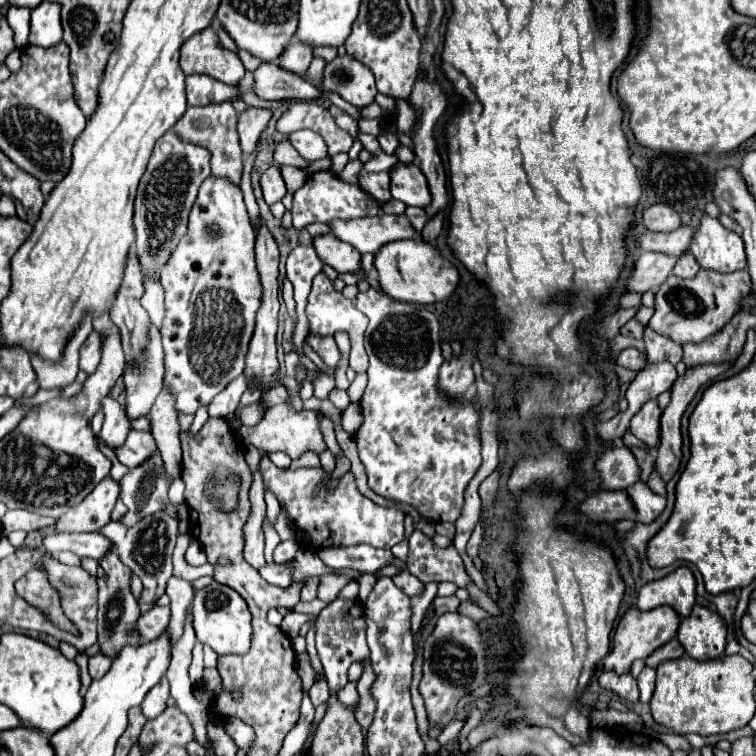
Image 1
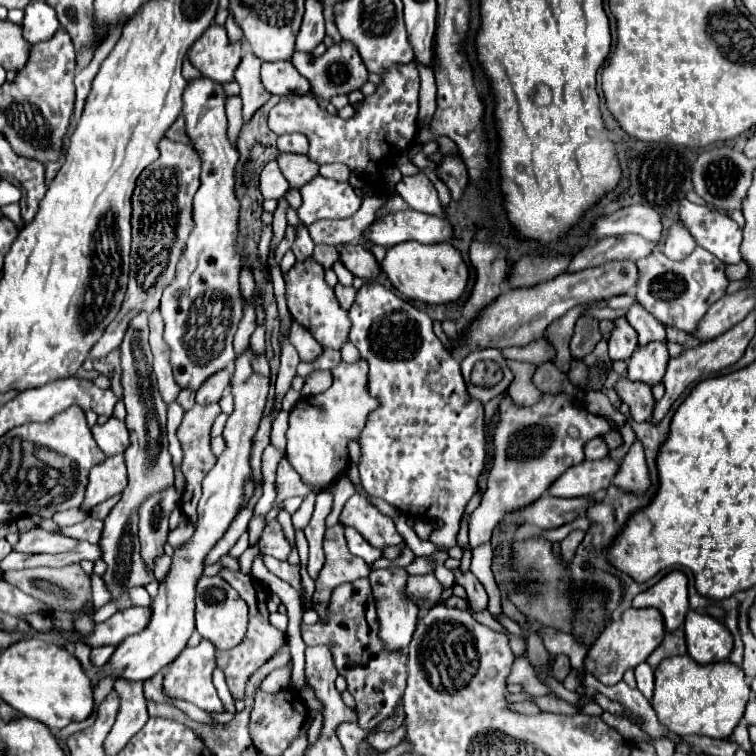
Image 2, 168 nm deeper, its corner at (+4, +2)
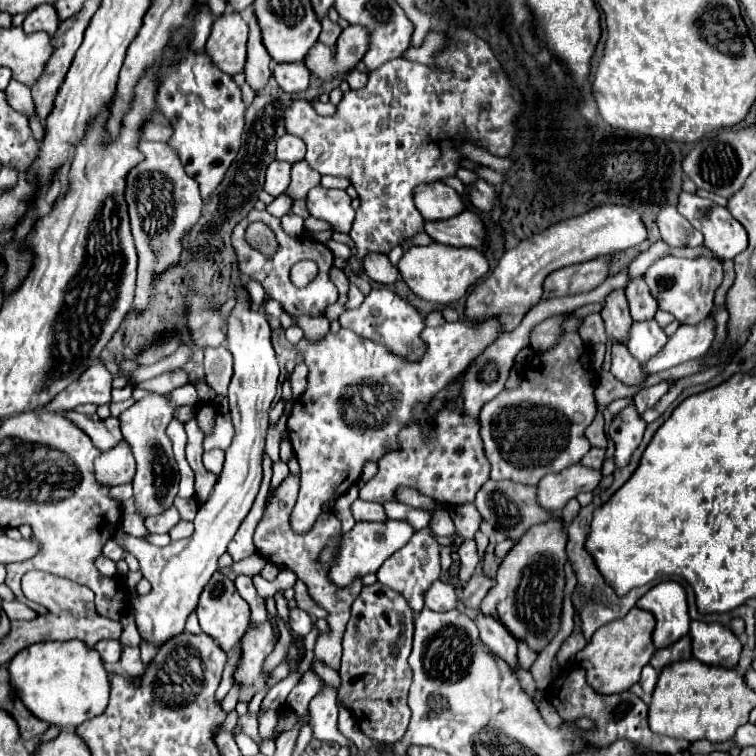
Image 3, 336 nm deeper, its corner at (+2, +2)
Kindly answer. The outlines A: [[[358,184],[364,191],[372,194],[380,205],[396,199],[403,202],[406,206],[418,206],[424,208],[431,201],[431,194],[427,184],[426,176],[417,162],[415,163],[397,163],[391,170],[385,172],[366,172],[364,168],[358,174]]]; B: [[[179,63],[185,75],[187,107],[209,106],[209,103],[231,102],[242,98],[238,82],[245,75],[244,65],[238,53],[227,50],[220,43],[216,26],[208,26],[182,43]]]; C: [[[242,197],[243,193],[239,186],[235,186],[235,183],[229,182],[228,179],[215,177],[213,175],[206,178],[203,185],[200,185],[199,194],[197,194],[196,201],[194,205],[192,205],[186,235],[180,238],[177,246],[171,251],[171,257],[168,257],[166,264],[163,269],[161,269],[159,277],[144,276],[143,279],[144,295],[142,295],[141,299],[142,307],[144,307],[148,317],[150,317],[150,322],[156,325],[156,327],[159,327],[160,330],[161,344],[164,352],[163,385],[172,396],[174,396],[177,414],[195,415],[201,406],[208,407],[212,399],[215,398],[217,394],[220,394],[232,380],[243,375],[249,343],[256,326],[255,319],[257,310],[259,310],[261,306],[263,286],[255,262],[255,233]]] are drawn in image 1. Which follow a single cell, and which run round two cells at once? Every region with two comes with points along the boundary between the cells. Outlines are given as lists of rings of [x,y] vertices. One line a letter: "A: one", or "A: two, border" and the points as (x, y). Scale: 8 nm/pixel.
A: two, border (390, 170), (388, 172), (388, 188), (393, 198)
B: two, border (185, 76), (189, 74), (210, 75), (220, 81), (236, 86)
C: two, border (159, 277), (158, 279), (164, 293), (164, 315), (159, 326)

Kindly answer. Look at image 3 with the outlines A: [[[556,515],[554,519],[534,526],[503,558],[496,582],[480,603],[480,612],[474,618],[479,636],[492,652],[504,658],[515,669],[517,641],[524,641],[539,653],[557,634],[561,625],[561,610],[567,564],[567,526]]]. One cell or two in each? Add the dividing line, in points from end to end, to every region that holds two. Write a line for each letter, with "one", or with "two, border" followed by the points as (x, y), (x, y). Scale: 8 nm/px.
A: two, border (480, 611), (484, 614), (492, 614), (516, 641)

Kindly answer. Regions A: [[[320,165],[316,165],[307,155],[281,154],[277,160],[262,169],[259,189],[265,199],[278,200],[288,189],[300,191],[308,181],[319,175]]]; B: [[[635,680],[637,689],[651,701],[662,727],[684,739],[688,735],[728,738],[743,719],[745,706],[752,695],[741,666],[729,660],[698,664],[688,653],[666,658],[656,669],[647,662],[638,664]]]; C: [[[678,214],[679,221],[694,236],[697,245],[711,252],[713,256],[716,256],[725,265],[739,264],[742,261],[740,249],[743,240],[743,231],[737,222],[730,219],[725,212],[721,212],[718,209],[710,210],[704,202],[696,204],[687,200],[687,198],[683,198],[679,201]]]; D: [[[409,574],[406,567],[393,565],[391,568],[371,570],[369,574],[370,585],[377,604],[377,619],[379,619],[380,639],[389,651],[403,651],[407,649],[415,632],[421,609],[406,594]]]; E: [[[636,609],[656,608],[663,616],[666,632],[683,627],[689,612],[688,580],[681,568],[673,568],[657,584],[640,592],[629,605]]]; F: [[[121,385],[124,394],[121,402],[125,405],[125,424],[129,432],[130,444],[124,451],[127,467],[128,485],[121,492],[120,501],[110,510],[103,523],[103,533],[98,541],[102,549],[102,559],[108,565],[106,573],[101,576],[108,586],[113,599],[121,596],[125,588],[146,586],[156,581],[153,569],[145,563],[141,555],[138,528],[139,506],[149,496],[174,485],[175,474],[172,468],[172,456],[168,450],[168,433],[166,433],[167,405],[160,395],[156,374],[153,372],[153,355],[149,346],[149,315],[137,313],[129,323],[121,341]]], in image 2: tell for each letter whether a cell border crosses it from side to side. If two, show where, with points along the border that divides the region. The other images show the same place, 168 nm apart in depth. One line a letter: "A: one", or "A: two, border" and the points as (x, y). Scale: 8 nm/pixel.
A: two, border (277, 160), (276, 163), (279, 170), (290, 188)
B: two, border (653, 669), (654, 687), (651, 700)
C: one
D: one
E: one
F: one

